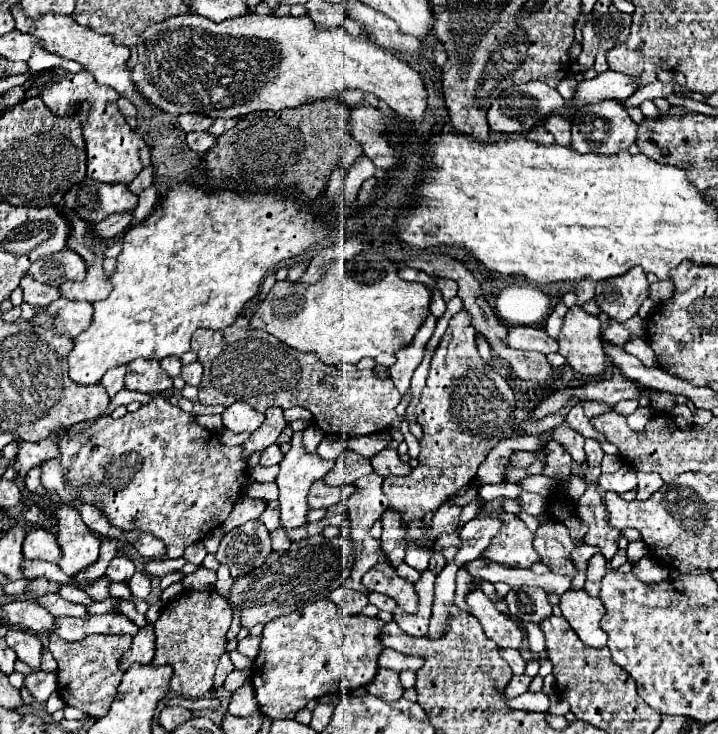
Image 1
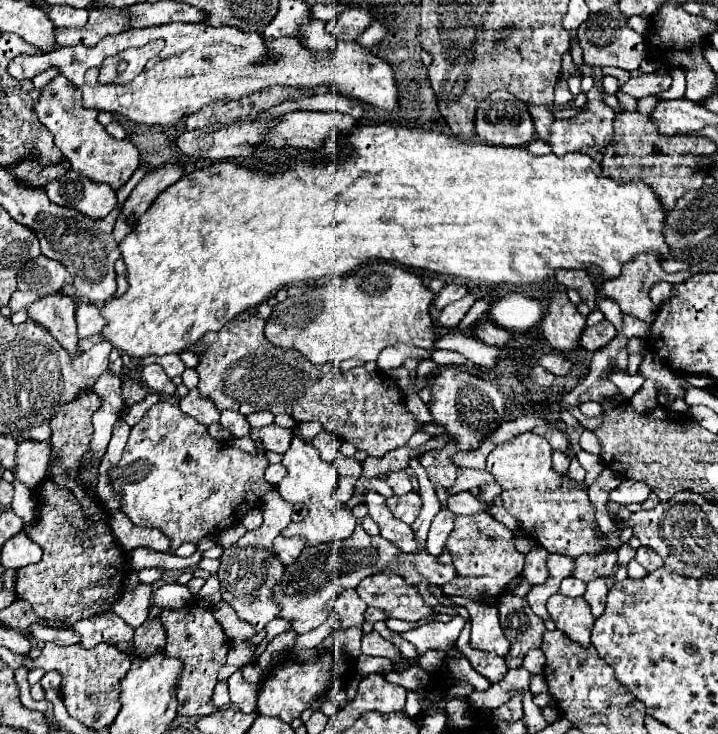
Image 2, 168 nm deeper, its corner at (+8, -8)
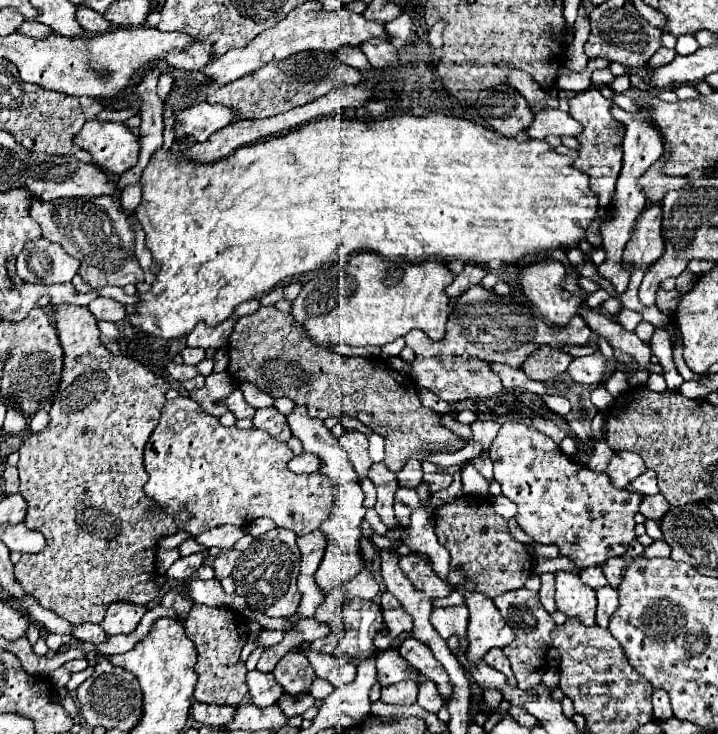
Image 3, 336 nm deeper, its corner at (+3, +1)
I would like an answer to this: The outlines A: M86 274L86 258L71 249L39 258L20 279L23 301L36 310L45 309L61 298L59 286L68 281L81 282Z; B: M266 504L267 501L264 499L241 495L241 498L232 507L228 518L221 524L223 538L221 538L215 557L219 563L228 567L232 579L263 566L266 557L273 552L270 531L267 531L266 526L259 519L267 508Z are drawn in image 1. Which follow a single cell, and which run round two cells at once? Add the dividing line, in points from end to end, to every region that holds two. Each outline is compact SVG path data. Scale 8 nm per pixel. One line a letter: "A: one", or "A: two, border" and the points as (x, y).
A: two, border (28, 273), (42, 283), (58, 287)
B: two, border (258, 518), (248, 519), (243, 524), (223, 533)

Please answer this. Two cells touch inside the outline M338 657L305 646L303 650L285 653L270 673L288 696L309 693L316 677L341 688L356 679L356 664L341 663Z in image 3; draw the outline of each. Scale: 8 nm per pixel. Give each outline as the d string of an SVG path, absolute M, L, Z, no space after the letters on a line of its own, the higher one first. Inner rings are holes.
M307 646L303 650L316 677L329 681L335 688L345 687L356 679L356 664L341 663L337 654L322 653Z
M304 650L285 653L270 673L288 696L301 692L309 693L316 678L314 669L310 668L309 660L306 660Z

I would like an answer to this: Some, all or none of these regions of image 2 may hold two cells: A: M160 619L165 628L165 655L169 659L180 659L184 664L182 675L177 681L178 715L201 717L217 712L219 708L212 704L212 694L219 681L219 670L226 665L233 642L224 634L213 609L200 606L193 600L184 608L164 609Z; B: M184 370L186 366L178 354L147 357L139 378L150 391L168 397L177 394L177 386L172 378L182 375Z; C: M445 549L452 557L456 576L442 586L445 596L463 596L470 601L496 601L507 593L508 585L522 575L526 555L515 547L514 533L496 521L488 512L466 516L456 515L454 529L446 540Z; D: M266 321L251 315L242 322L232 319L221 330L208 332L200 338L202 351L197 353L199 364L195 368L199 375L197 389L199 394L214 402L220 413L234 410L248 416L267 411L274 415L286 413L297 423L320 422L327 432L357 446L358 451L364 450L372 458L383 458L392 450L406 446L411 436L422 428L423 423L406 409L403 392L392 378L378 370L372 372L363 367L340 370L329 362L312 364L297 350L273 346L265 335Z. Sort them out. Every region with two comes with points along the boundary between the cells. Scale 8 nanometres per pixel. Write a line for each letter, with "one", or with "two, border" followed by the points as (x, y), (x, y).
A: one
B: two, border (144, 364), (158, 364), (171, 379)
C: one
D: one

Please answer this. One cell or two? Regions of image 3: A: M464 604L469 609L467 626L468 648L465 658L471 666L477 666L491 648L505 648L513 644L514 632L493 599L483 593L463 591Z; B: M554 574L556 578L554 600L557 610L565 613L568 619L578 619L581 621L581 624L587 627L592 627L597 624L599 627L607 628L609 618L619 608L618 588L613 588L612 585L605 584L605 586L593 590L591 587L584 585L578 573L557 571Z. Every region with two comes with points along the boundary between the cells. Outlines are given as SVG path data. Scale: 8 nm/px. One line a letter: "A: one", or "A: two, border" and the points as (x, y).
A: one
B: two, border (596, 590), (595, 607), (596, 623)

